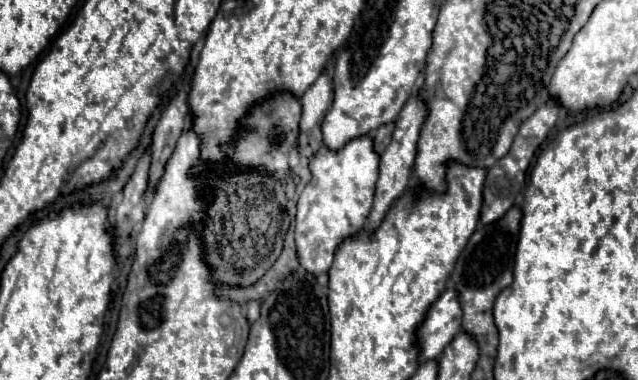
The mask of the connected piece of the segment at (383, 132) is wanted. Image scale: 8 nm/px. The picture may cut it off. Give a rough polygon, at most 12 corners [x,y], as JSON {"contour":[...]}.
{"contour":[[394,122],[372,132],[378,152],[390,144]]}

